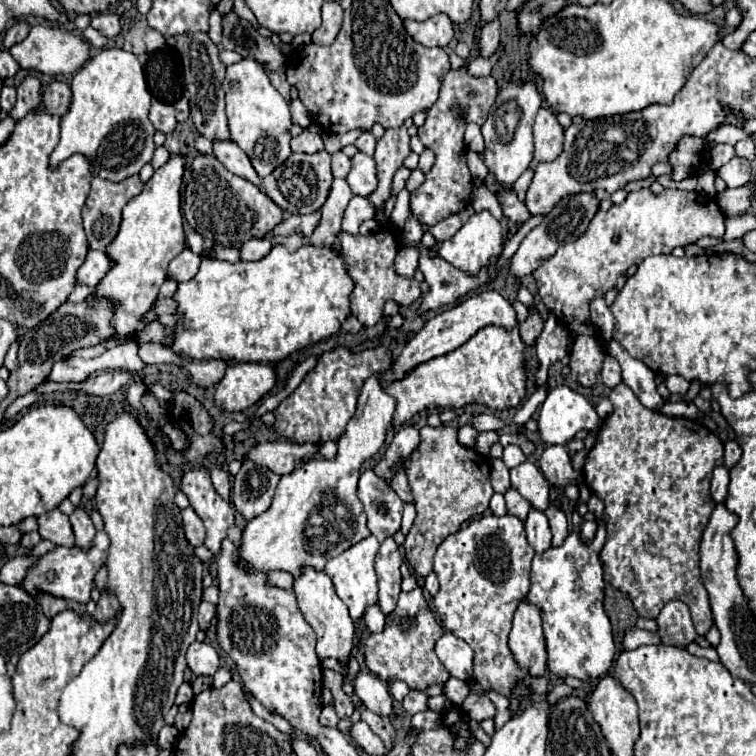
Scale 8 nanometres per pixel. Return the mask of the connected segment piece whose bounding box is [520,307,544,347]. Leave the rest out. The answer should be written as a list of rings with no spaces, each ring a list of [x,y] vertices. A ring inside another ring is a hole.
[[[530,307],[530,317],[520,325],[520,337],[522,337],[522,341],[524,341],[528,347],[532,347],[532,345],[536,343],[538,335],[542,333],[542,327],[544,327],[542,317]]]

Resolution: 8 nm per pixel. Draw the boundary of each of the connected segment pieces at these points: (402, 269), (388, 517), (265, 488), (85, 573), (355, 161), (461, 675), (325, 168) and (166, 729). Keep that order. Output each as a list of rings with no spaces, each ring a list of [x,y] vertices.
[[[404,247],[398,251],[396,259],[394,259],[394,269],[398,275],[404,277],[414,277],[414,271],[418,267],[418,251],[412,247]]]
[[[372,469],[362,471],[358,481],[358,497],[368,515],[368,529],[378,541],[384,541],[400,529],[402,499]]]
[[[244,459],[242,469],[234,477],[232,501],[246,521],[254,519],[270,507],[278,481],[280,475],[262,465],[254,465],[250,459]]]
[[[98,531],[94,535],[94,541],[92,541],[90,549],[60,547],[58,545],[52,551],[44,553],[42,557],[36,559],[36,563],[26,571],[26,577],[22,579],[20,587],[30,595],[34,595],[34,593],[50,593],[52,597],[66,597],[66,599],[74,599],[78,603],[88,603],[92,583],[94,583],[94,575],[106,563],[108,545],[110,545],[110,541],[108,541],[104,531]]]
[[[356,153],[352,157],[352,169],[346,177],[350,189],[354,195],[360,195],[360,197],[368,197],[376,185],[378,185],[378,179],[376,179],[376,169],[374,169],[374,159],[364,155],[364,153]]]
[[[446,631],[436,641],[436,655],[444,663],[444,667],[448,669],[448,673],[452,677],[458,677],[462,681],[470,681],[472,679],[472,657],[474,657],[474,651],[464,639],[460,639],[454,633]]]
[[[318,151],[312,155],[292,153],[278,169],[274,169],[264,179],[264,193],[286,213],[314,213],[326,203],[326,197],[330,193],[330,181],[330,155],[326,151]]]
[[[165,725],[158,735],[159,747],[161,749],[172,749],[179,736],[180,732],[174,725]]]

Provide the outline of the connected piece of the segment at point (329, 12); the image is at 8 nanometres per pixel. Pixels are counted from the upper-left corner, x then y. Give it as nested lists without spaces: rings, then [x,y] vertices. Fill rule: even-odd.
[[[338,1],[322,5],[322,25],[312,33],[312,43],[330,45],[342,27],[342,7]]]

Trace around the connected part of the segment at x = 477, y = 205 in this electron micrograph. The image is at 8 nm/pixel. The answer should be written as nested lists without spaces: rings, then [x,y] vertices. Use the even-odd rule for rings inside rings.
[[[478,183],[478,185],[474,187],[474,193],[472,193],[472,207],[474,207],[476,211],[484,211],[484,209],[490,211],[498,221],[506,219],[504,213],[502,213],[502,207],[498,205],[496,195],[492,195],[492,193],[486,189],[486,185],[482,185],[482,183]]]

